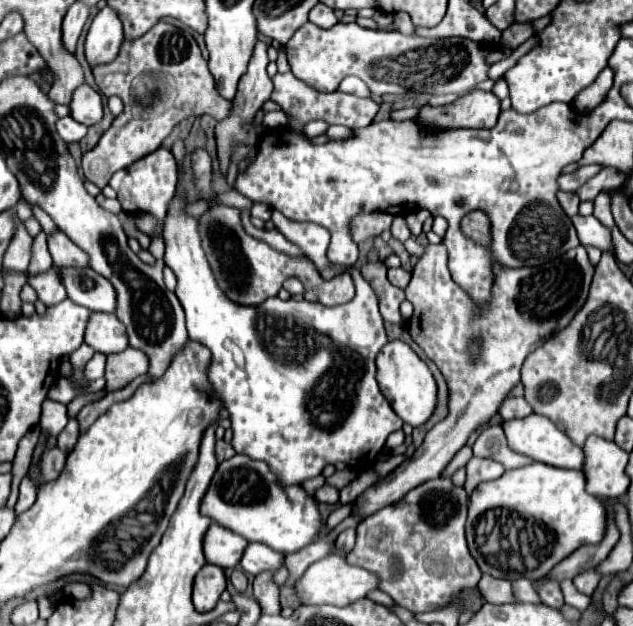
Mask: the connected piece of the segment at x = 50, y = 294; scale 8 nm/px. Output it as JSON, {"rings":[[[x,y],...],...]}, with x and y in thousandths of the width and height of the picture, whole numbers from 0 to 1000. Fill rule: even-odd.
{"rings":[[[84,425],[77,428],[74,435],[65,435],[65,438],[55,438],[55,441],[43,441],[43,454],[49,454],[62,473],[62,479],[71,486],[71,489],[84,489],[84,486],[93,486],[96,479],[106,476],[106,466],[103,466],[103,457],[96,450],[96,438],[93,431]]]}

